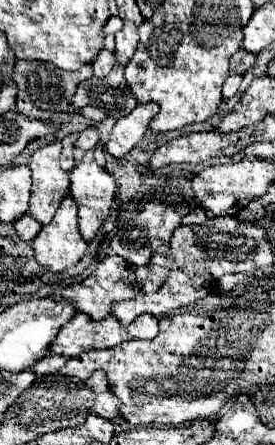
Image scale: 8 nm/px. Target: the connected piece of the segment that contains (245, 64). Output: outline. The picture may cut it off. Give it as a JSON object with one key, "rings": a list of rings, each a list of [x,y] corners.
{"rings":[[[238,50],[238,52],[230,58],[230,72],[232,72],[232,74],[246,74],[254,64],[256,64],[256,56],[248,54],[246,50]]]}

